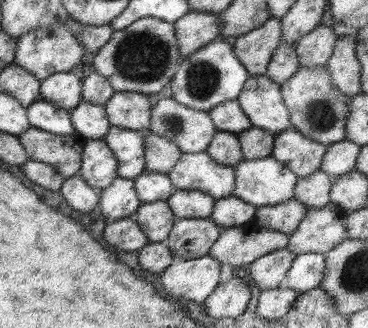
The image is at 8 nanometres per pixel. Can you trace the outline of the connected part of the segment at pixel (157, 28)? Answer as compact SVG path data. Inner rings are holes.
M140 18L128 27L113 30L111 38L94 54L91 65L94 72L101 75L115 92L129 91L158 96L160 89L168 83L176 71L176 59L179 58L178 46L173 24L154 18Z

